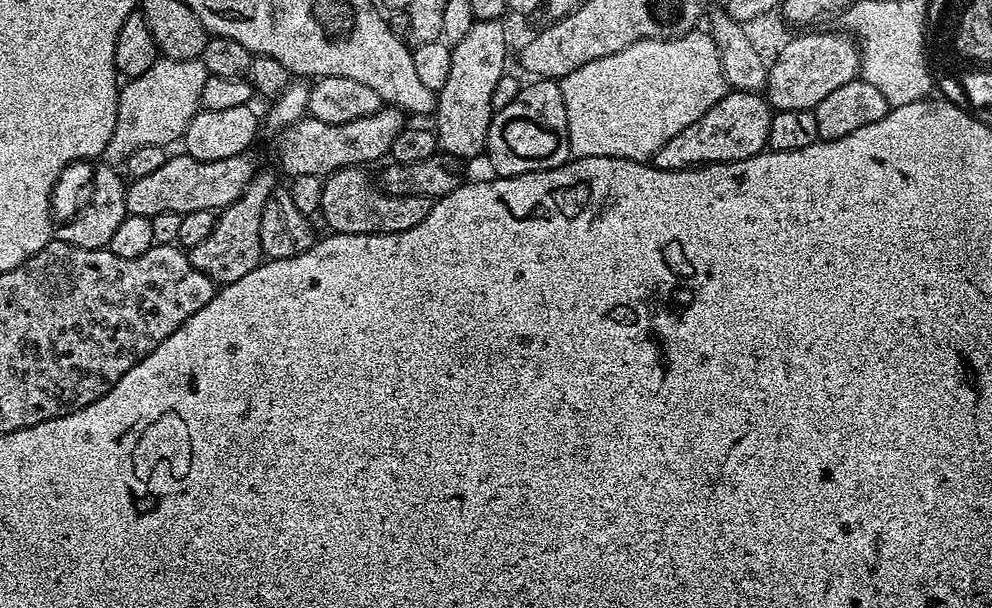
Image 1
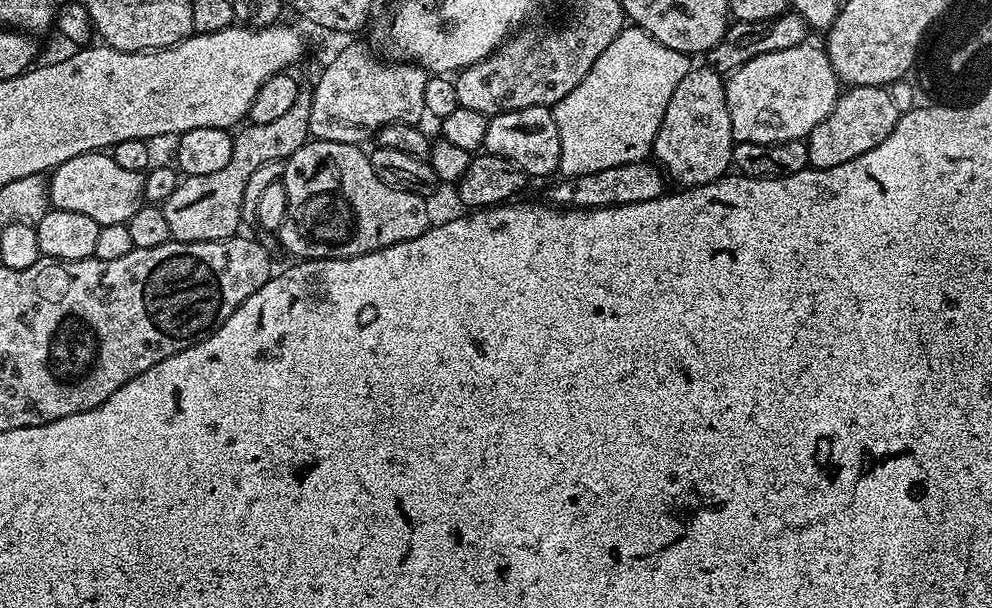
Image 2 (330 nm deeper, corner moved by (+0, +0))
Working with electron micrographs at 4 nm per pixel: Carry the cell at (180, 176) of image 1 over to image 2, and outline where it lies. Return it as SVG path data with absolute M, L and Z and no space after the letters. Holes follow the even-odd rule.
M107 151L87 152L78 154L78 158L70 158L52 169L47 181L48 199L52 208L74 210L74 214L86 214L86 218L94 218L94 222L99 224L127 224L128 219L145 203L144 178L145 173L118 166L118 162L114 162L114 158Z

